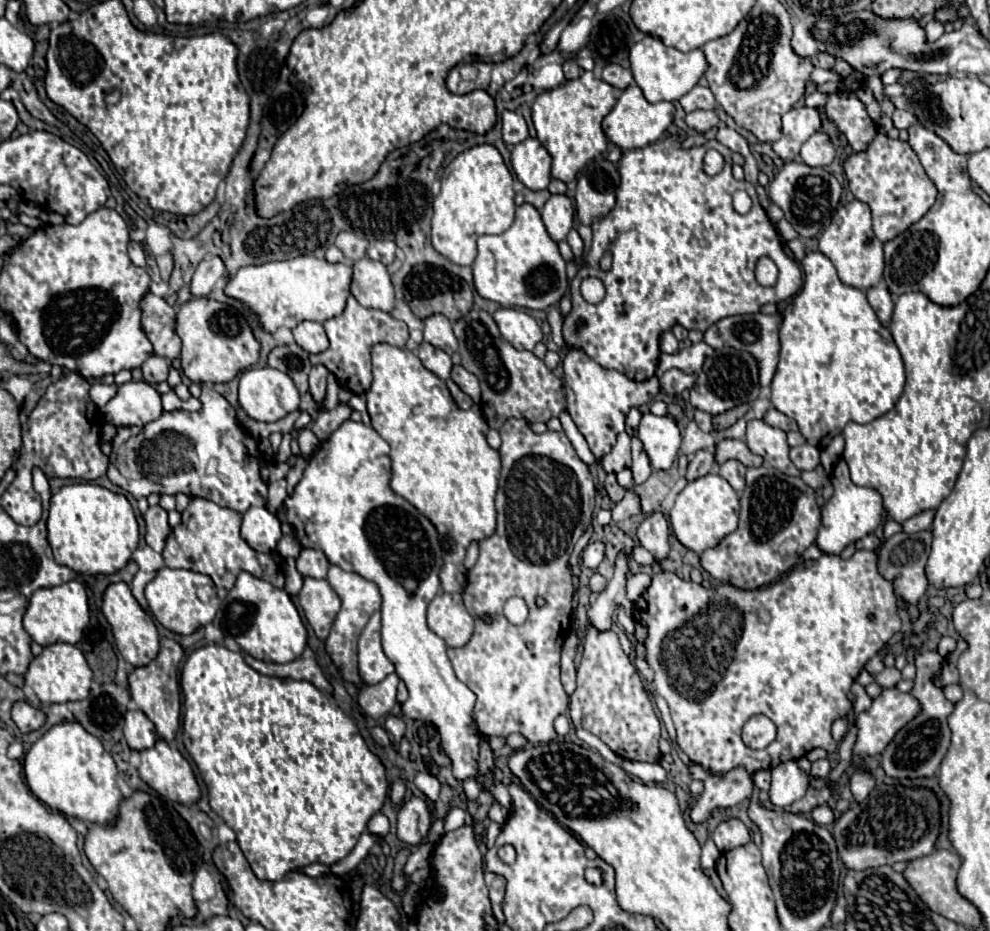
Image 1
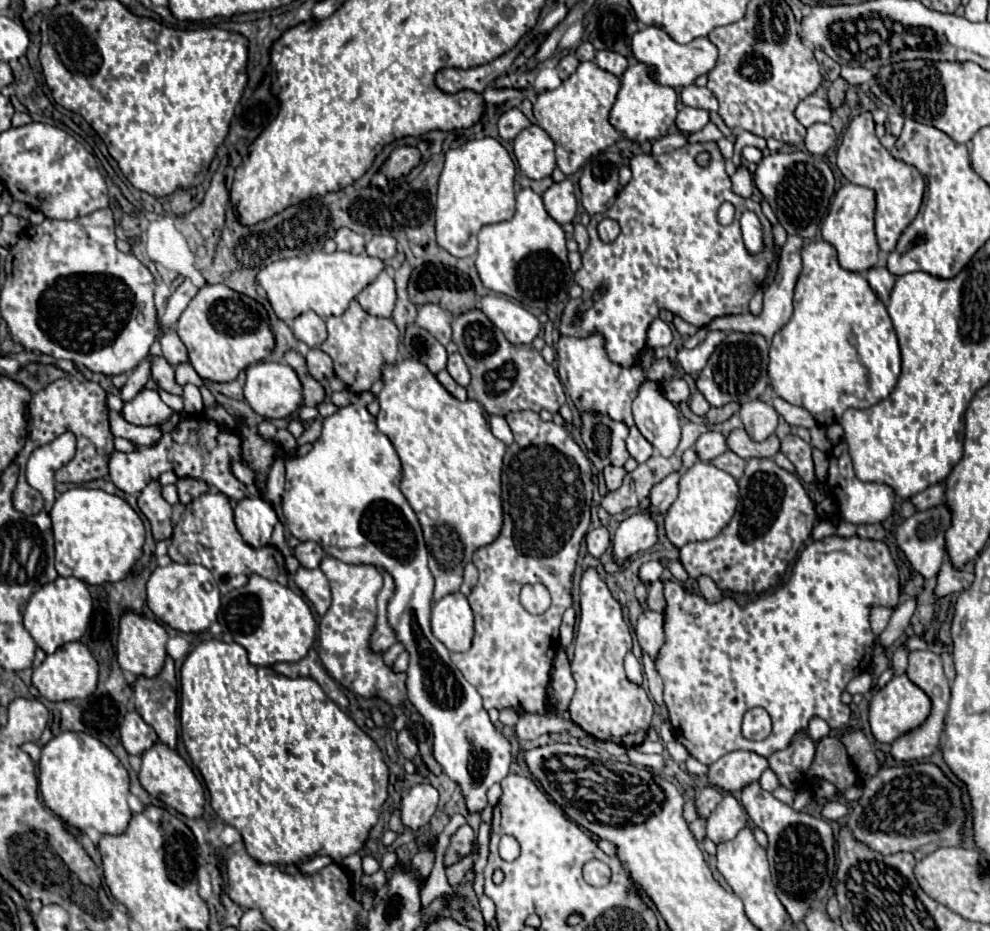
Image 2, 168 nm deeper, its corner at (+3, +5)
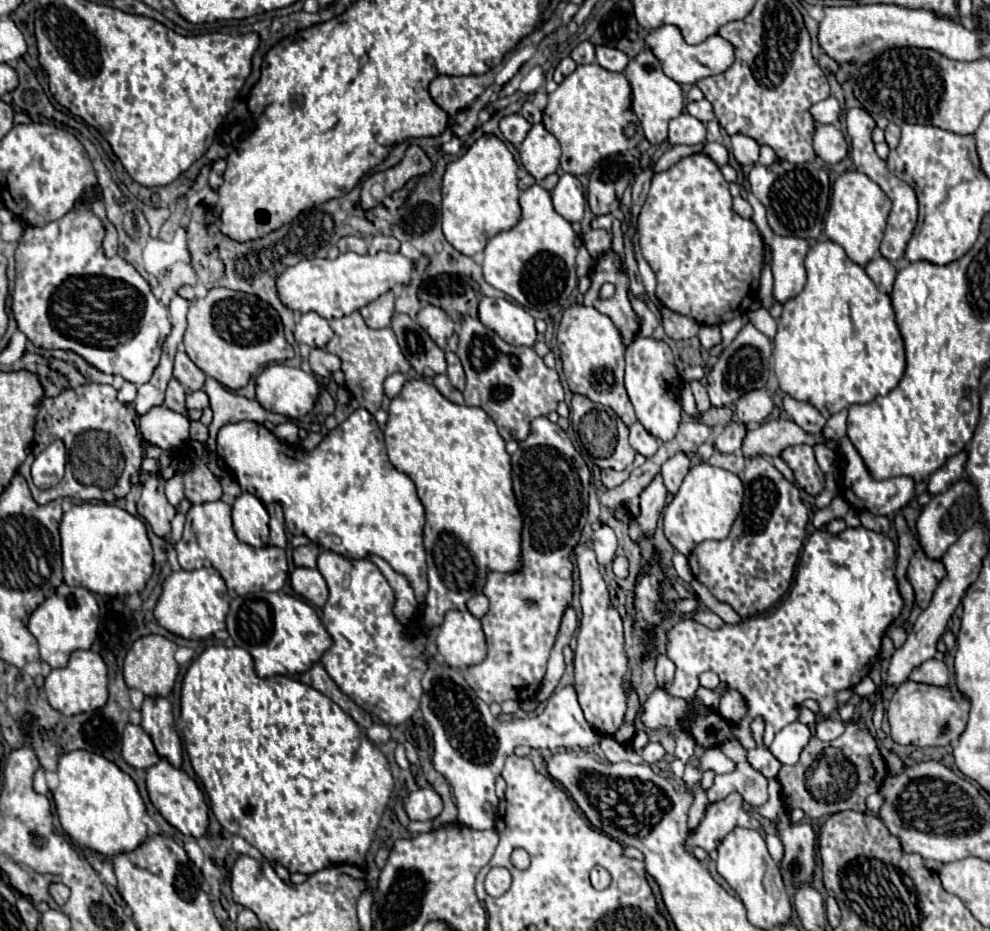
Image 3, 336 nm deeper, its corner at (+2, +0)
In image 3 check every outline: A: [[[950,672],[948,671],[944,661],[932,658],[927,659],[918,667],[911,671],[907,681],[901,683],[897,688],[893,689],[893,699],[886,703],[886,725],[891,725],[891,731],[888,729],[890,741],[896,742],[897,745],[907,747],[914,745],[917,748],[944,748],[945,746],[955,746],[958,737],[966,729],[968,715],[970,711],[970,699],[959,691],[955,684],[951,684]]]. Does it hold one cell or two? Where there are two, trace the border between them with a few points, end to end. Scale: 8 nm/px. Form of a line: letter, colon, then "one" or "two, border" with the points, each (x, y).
A: two, border (908, 680), (939, 686), (947, 683), (950, 684)

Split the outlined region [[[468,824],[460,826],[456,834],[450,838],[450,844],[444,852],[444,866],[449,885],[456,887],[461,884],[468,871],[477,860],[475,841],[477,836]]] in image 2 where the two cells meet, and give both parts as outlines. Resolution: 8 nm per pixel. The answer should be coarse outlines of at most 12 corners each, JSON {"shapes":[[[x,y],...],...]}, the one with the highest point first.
{"shapes":[[[464,824],[451,836],[444,852],[445,867],[474,851],[477,838]],[[472,851],[460,862],[446,867],[449,885],[461,884],[477,860]]]}

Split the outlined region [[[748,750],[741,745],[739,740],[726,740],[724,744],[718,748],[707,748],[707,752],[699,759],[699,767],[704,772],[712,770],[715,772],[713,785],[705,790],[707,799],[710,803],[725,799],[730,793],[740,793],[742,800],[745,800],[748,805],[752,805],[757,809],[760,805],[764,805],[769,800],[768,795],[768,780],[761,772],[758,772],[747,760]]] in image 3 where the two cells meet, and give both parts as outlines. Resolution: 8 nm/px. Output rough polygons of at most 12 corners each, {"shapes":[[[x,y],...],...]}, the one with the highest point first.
{"shapes":[[[739,740],[720,745],[735,770],[716,774],[710,803],[740,793],[757,809],[769,800],[768,780],[747,760]],[[707,748],[699,759],[704,772],[727,774],[735,770],[735,763],[721,748]]]}

